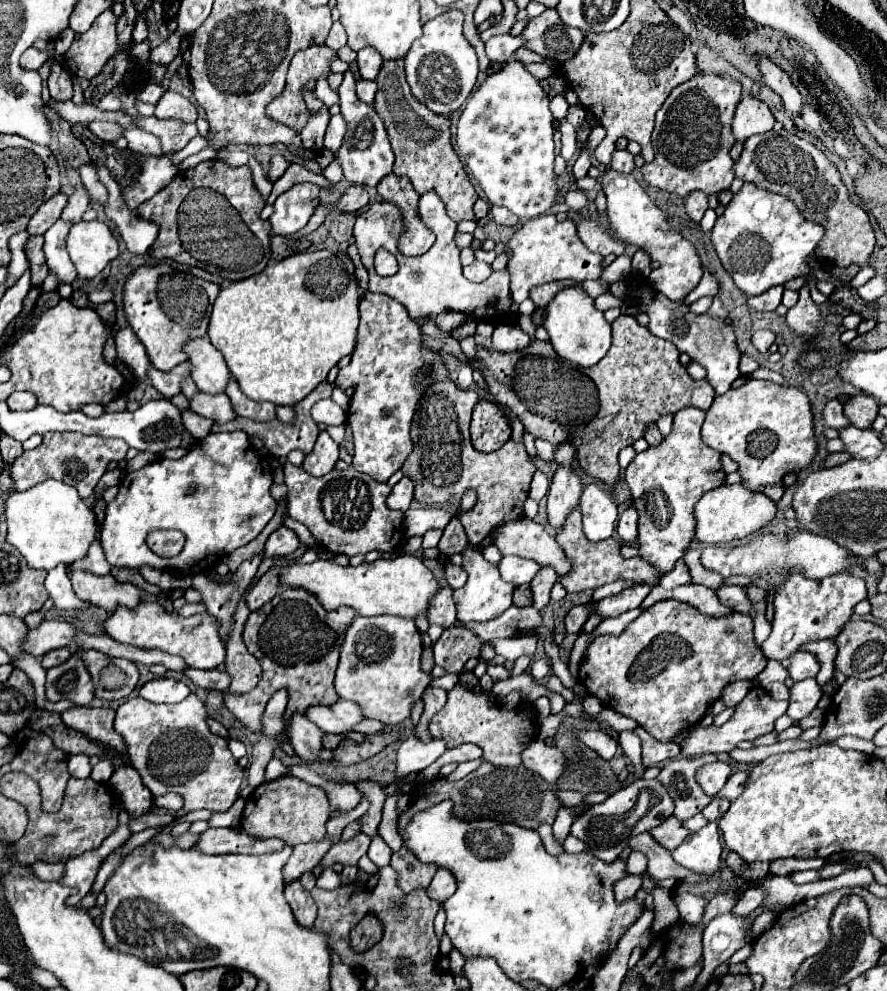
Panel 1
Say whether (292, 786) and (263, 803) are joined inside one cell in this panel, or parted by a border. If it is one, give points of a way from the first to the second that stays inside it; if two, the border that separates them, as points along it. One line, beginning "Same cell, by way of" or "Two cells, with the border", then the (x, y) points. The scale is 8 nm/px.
Same cell, by way of (277, 806)

